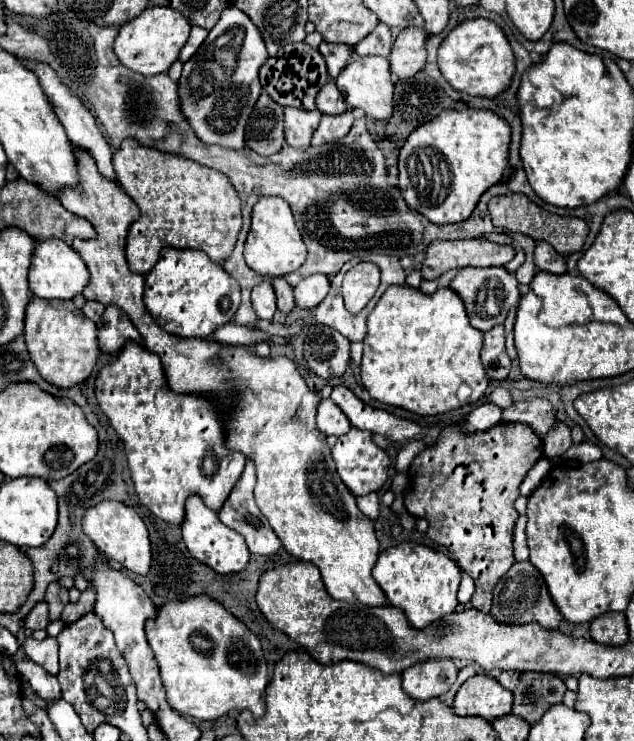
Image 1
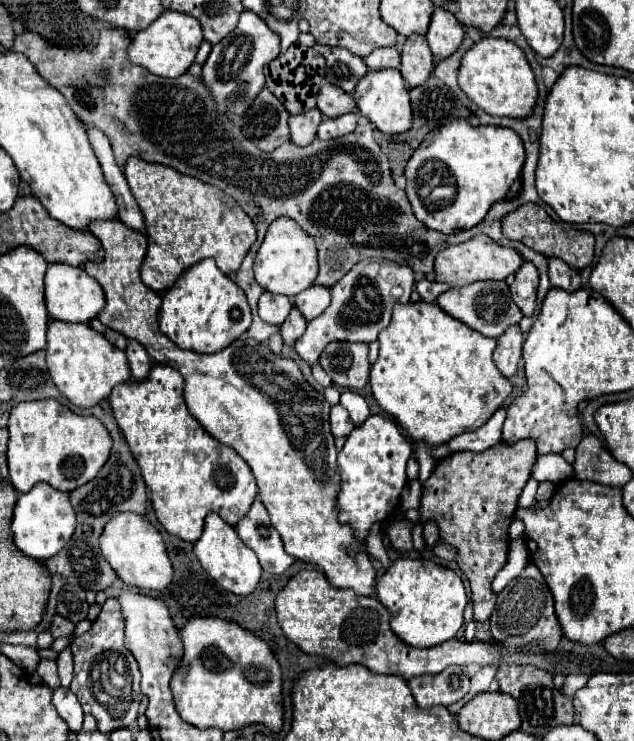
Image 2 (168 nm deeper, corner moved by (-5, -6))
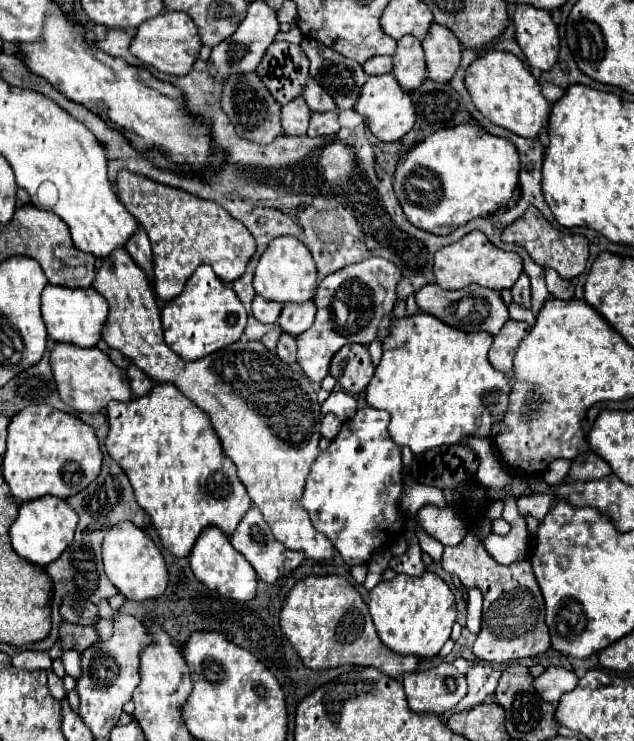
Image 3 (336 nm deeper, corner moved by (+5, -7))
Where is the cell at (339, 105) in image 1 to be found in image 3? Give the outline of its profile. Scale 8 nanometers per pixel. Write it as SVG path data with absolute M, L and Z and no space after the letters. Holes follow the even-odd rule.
M309 79L309 83L305 85L305 91L303 91L303 99L307 101L309 109L311 111L337 111L337 105L333 101L333 97L315 81L315 79Z

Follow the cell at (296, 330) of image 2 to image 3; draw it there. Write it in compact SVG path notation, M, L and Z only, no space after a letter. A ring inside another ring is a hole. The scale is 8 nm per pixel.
M281 333L279 341L277 341L277 357L283 359L285 363L293 363L295 361L295 351L297 351L295 337L289 335L289 333Z

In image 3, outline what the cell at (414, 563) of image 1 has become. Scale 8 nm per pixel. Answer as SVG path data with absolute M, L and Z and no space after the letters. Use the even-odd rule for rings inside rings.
M425 571L421 577L399 573L391 581L381 581L369 591L369 611L385 647L399 655L419 655L421 659L441 651L451 637L451 625L457 617L451 587L431 571Z

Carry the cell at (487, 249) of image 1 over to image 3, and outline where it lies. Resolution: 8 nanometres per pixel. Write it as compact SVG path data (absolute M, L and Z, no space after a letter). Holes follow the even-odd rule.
M471 231L457 243L441 247L435 253L435 263L433 263L435 283L447 291L463 289L471 283L477 283L481 287L489 287L495 291L511 289L521 271L523 271L521 257L517 253L497 249L493 243L489 243L489 239L481 231Z

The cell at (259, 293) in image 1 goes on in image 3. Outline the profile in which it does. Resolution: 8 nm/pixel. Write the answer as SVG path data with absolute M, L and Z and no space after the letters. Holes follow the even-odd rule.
M255 295L251 311L253 311L253 317L261 323L277 323L277 319L281 315L281 307L283 305L277 301L265 301L263 297Z

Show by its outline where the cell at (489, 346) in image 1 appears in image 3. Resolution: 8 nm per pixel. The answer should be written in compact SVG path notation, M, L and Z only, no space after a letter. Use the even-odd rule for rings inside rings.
M509 319L503 325L503 329L493 337L493 345L489 351L489 363L501 373L509 373L513 369L515 351L527 333L529 333L527 323L519 323L519 321Z

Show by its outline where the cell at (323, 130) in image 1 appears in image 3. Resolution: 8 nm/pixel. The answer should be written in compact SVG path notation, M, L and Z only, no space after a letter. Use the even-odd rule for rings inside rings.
M313 113L309 121L309 137L319 137L319 135L335 135L339 131L337 123L337 113Z

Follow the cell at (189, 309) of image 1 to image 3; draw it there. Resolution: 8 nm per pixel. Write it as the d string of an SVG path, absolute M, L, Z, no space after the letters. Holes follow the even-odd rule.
M199 265L187 279L181 295L171 299L161 309L161 325L169 349L173 349L185 361L195 361L239 341L247 325L247 311L237 299L235 291L223 283L209 265Z

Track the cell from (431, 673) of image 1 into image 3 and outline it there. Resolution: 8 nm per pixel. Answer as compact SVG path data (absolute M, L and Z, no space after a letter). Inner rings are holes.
M441 663L427 671L405 673L403 687L413 711L441 715L463 699L467 681L451 663Z

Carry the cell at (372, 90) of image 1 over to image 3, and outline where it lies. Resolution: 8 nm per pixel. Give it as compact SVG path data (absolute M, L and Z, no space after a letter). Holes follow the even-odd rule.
M393 73L367 77L367 81L365 81L363 89L361 89L361 95L357 99L355 111L365 117L367 127L371 129L371 133L379 141L397 141L405 133L409 133L411 127L413 127L413 123L415 123L415 109L413 109L411 97L409 97L407 91L401 89L401 85L393 77Z

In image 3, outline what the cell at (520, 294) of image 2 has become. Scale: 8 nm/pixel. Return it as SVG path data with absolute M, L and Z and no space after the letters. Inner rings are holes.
M527 273L519 275L519 279L511 287L511 295L513 295L513 303L515 305L521 305L521 307L529 307L531 305L531 293L529 293L529 277L527 277Z

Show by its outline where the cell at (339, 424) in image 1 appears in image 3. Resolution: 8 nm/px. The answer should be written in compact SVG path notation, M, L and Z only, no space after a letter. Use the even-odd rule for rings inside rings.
M327 413L325 419L323 419L323 423L321 423L321 435L325 439L335 439L335 435L337 435L339 429L341 429L341 421L333 413Z

